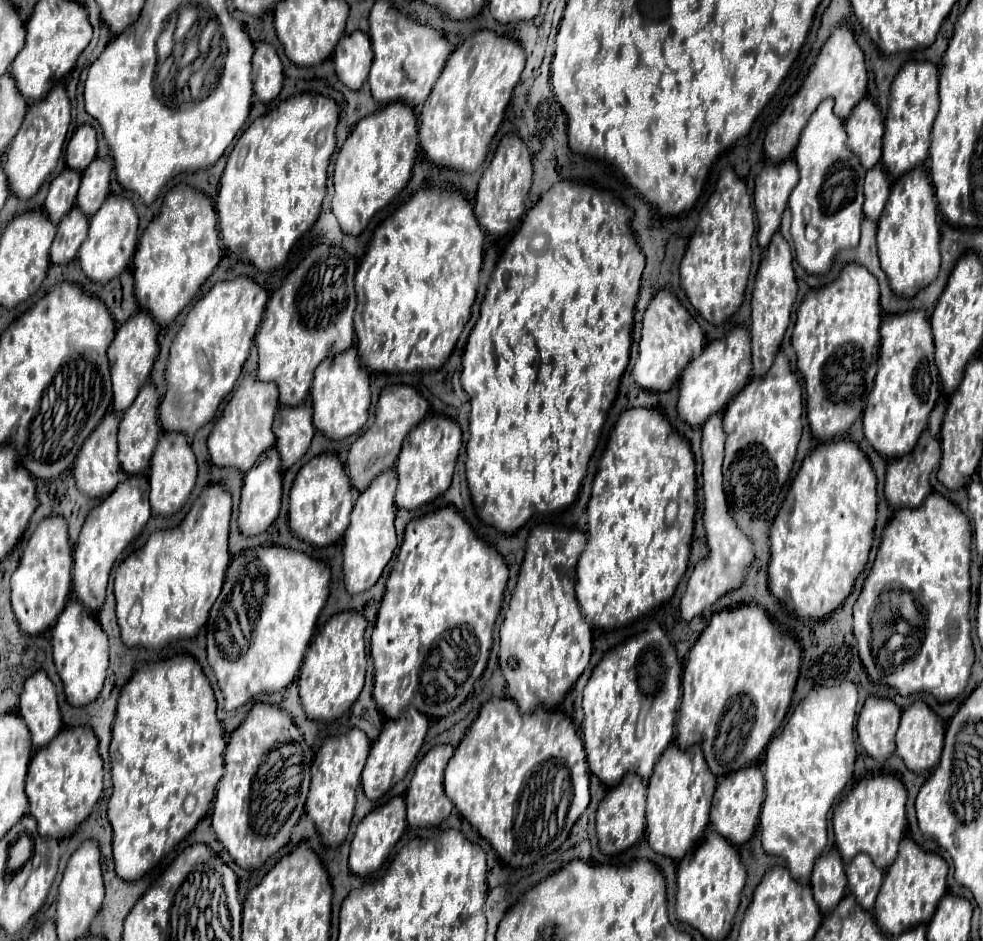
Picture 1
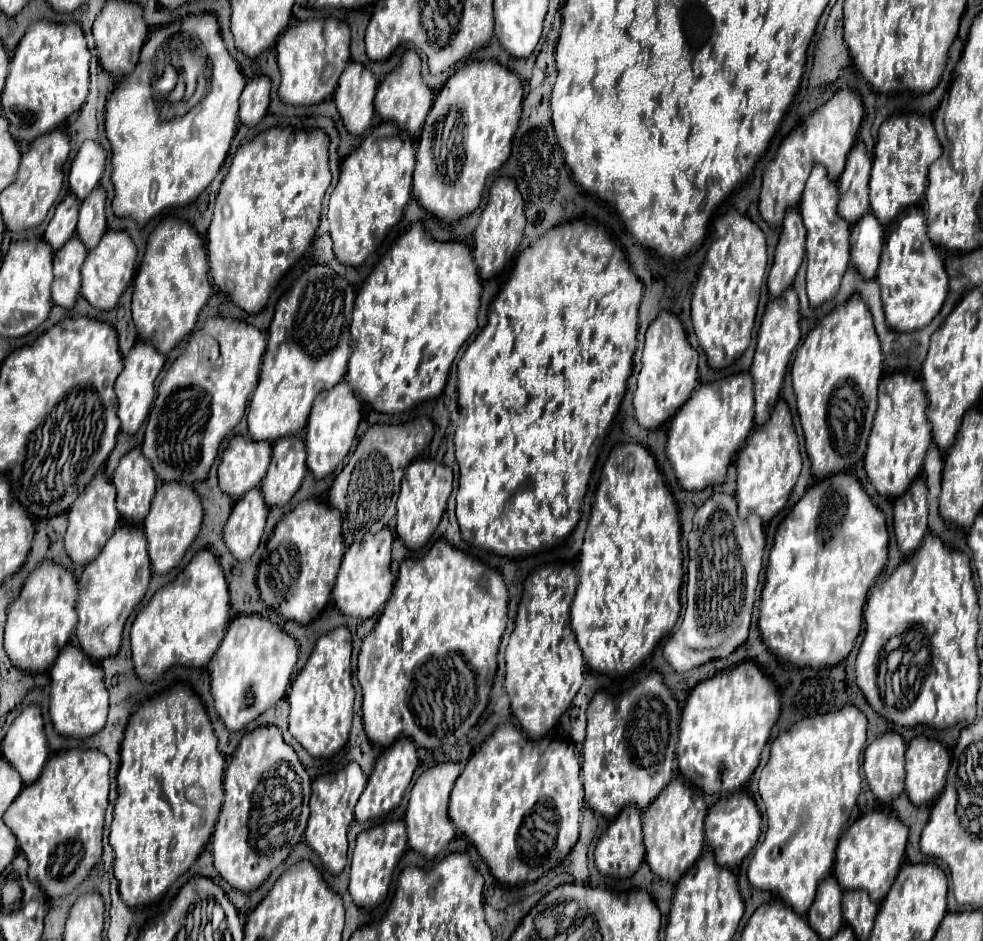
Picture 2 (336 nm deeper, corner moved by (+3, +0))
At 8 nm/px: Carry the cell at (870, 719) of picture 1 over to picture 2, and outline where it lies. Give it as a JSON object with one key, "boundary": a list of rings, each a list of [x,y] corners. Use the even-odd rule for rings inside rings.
{"boundary":[[[886,733],[874,739],[864,753],[864,775],[868,787],[876,799],[884,805],[892,805],[896,797],[904,793],[904,753],[906,743],[898,733]]]}

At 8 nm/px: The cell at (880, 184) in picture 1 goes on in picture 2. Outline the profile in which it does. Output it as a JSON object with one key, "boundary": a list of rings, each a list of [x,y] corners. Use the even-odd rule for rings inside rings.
{"boundary":[[[866,213],[850,235],[850,265],[862,275],[862,279],[874,279],[878,269],[880,251],[884,245],[884,227],[872,213]]]}

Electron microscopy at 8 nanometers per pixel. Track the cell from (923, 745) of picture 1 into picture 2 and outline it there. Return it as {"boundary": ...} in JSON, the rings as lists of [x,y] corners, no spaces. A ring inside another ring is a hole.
{"boundary":[[[924,735],[914,737],[906,751],[906,793],[914,805],[928,805],[940,797],[950,769],[948,749]]]}

